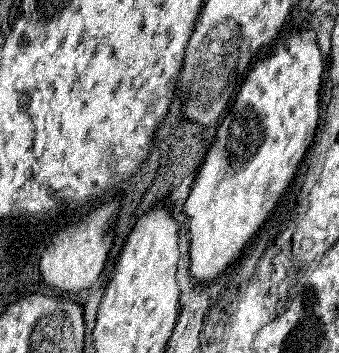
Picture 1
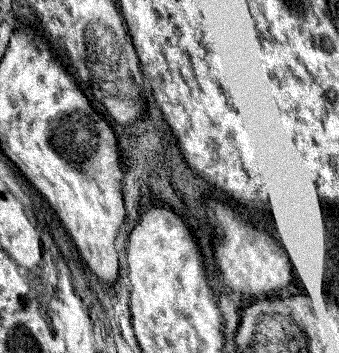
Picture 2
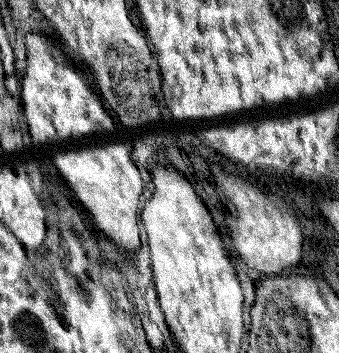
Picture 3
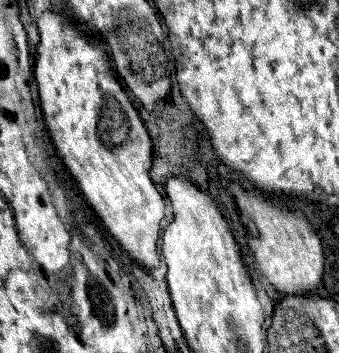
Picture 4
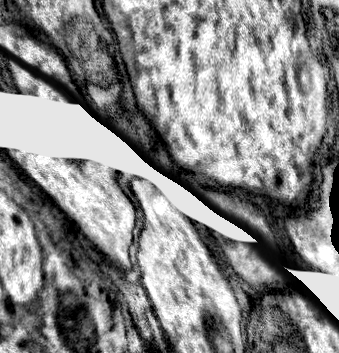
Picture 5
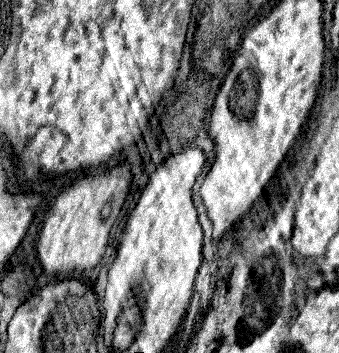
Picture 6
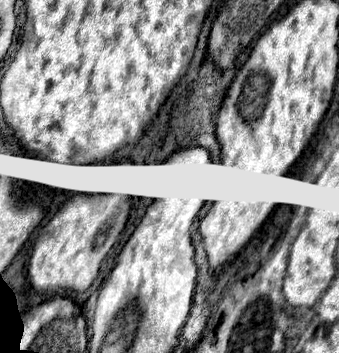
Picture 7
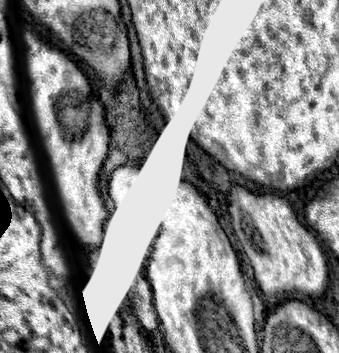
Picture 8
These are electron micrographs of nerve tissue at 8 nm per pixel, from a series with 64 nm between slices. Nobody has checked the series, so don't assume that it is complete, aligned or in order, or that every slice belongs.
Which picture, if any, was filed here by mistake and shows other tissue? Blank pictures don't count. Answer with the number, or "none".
none

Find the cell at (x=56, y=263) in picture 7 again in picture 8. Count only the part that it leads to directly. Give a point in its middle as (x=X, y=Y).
(x=288, y=257)

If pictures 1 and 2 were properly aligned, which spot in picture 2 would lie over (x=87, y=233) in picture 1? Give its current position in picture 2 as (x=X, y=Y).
(x=237, y=237)

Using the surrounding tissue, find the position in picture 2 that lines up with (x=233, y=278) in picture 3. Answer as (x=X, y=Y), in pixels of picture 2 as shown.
(x=214, y=303)

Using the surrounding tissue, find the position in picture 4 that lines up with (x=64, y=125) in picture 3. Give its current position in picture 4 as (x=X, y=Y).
(x=74, y=98)

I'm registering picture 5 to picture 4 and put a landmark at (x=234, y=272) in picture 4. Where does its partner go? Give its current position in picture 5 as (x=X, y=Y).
(x=207, y=276)

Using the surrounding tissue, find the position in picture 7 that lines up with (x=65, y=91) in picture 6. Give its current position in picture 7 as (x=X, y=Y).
(x=76, y=88)

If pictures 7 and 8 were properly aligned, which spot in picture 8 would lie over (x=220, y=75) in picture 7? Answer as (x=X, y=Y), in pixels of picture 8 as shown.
(x=113, y=97)

